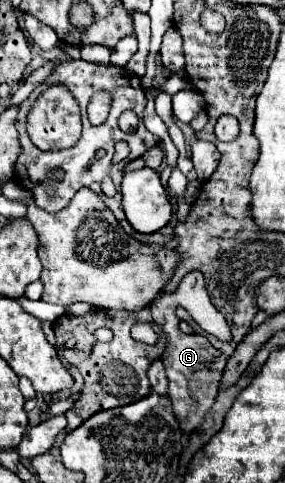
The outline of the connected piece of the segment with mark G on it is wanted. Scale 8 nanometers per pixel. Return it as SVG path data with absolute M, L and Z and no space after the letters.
M160 293L154 303L150 305L152 321L158 323L166 335L166 349L162 355L166 375L170 381L168 395L172 399L176 417L180 421L180 427L184 431L194 431L200 427L206 411L214 405L216 393L218 393L222 371L226 367L226 355L220 353L216 347L210 345L210 341L204 335L186 335L178 329L178 317L174 313L176 303L172 301L170 293Z

